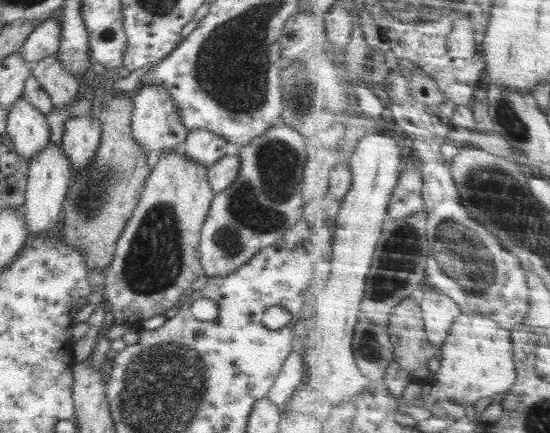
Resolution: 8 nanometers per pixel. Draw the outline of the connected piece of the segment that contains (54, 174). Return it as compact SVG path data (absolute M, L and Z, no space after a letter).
M48 142L48 145L29 161L25 200L21 207L30 237L38 234L46 235L52 228L58 228L63 203L73 176L71 165L61 146Z

